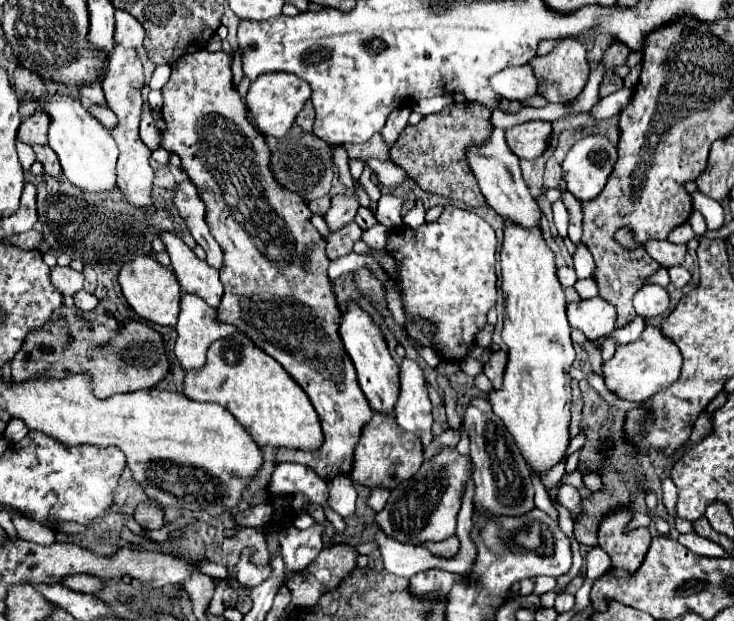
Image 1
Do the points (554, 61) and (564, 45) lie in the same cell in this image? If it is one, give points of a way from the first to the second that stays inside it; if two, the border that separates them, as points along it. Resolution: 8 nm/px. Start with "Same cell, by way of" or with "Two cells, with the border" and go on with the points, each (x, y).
Same cell, by way of (558, 53)

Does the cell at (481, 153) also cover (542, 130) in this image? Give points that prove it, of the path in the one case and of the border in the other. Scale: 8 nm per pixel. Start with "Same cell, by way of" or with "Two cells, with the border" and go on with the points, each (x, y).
Two cells, with the border (506, 131), (505, 138), (508, 147), (511, 149), (511, 152), (513, 152), (513, 154), (516, 154), (520, 159)

